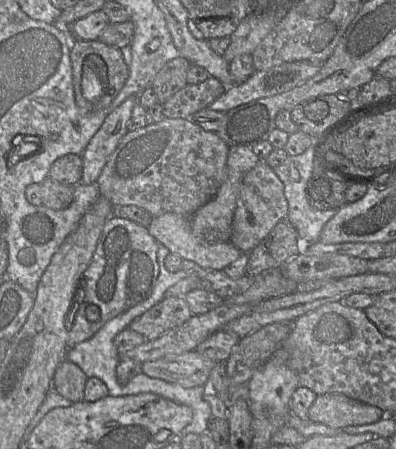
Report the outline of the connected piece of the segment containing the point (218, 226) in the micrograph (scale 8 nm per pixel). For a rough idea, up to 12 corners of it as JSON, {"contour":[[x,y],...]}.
{"contour":[[229,146],[227,178],[192,216],[153,217],[149,233],[204,270],[243,254],[229,240],[243,176],[261,160]]}

